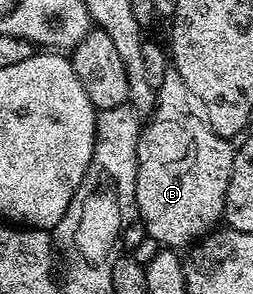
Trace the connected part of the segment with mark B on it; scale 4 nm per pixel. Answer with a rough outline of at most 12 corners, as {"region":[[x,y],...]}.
{"region":[[174,67],[136,144],[147,236],[184,249],[223,218],[231,142]]}

